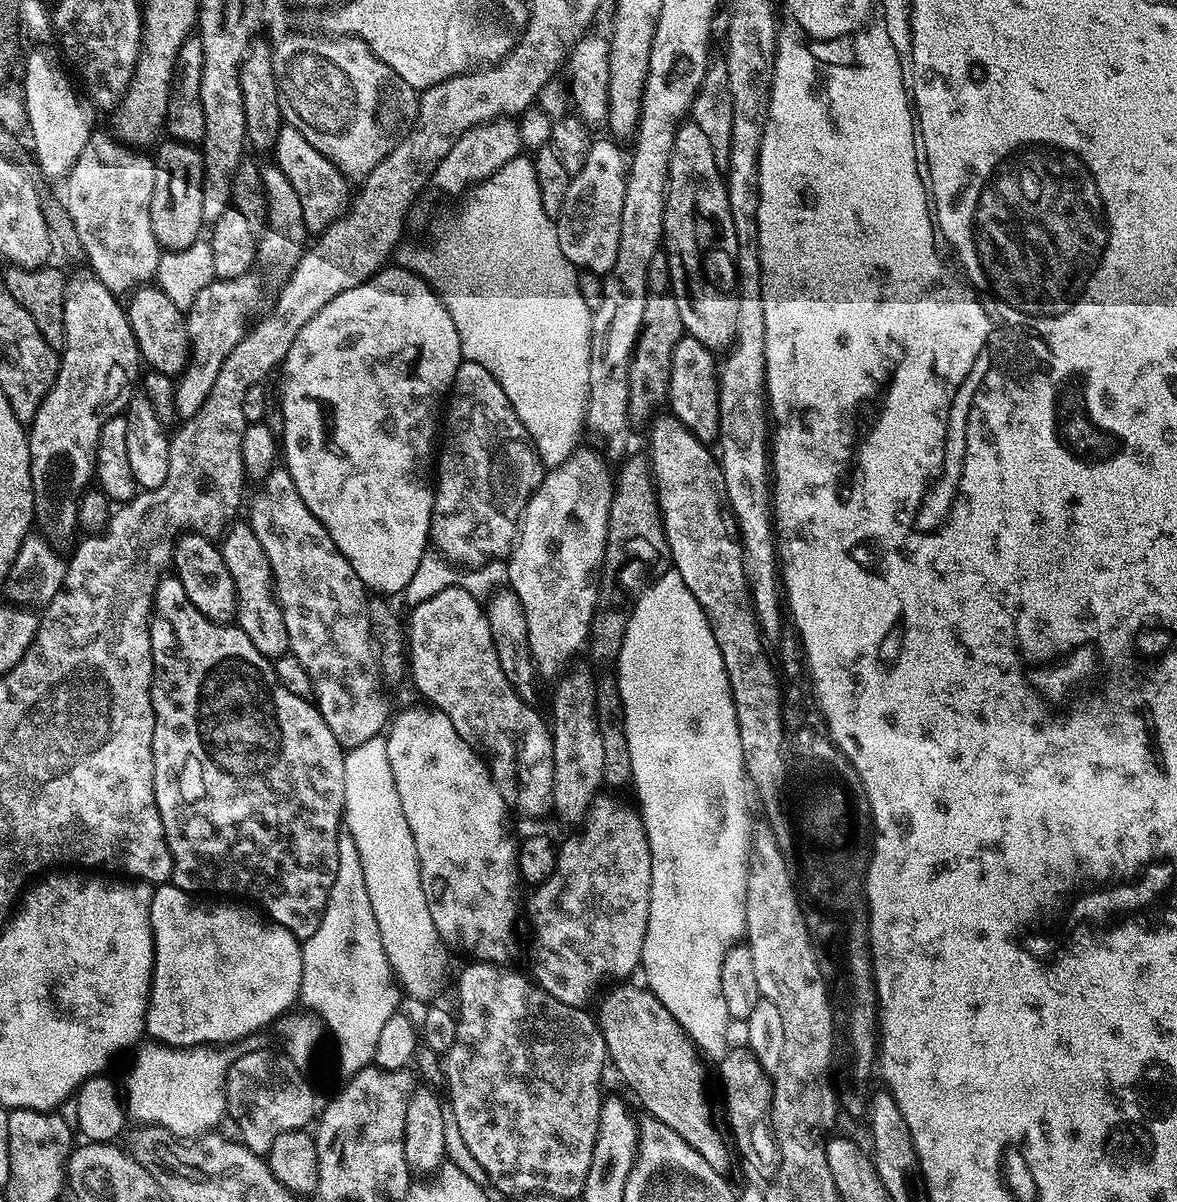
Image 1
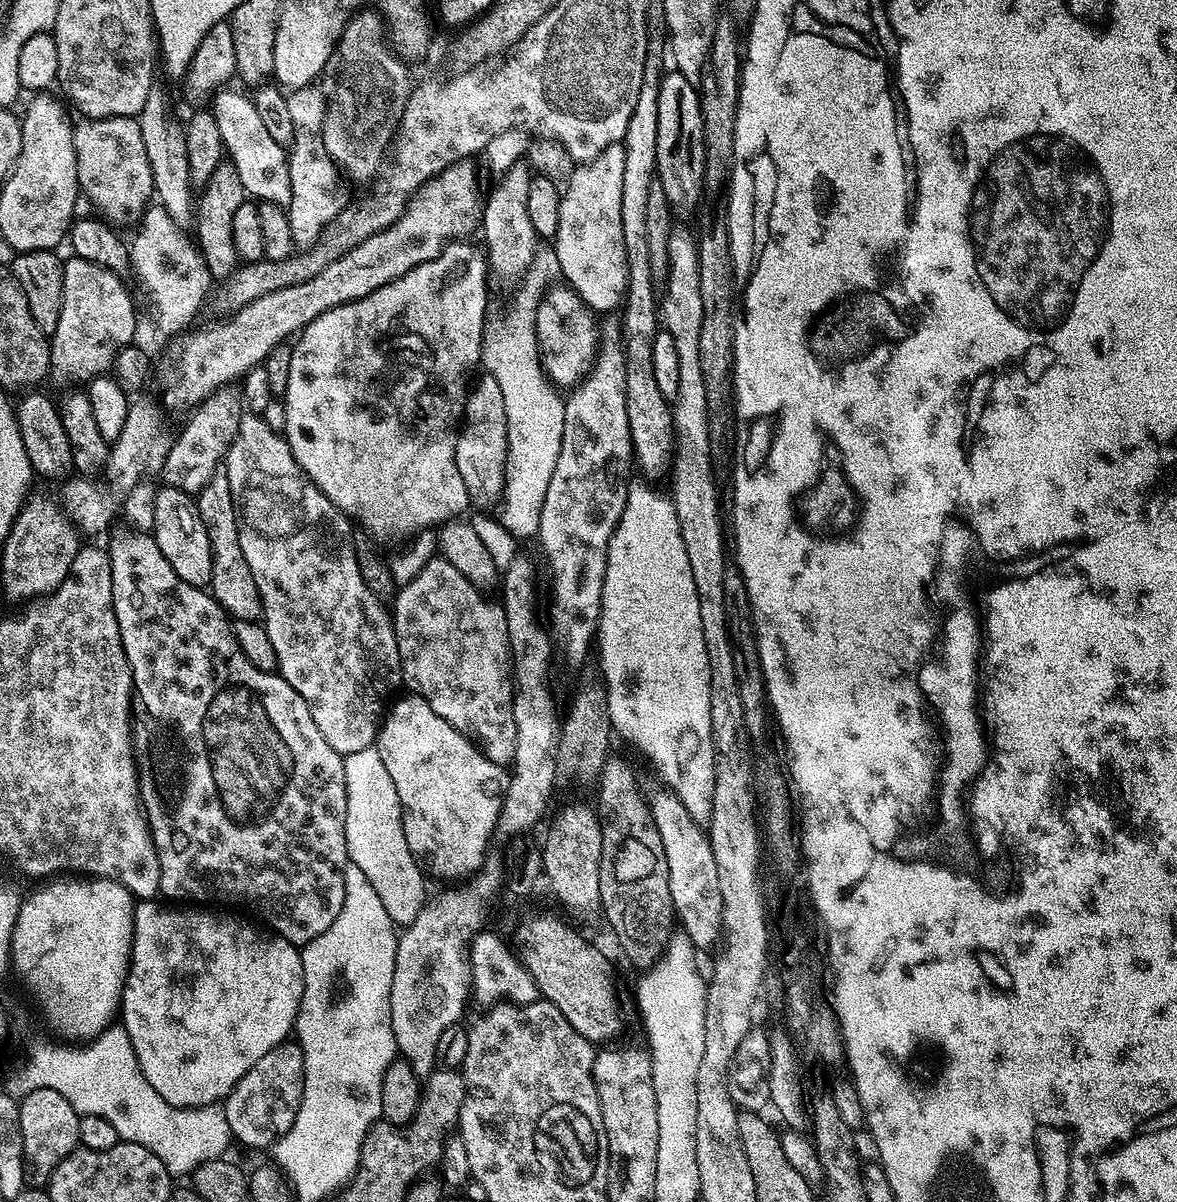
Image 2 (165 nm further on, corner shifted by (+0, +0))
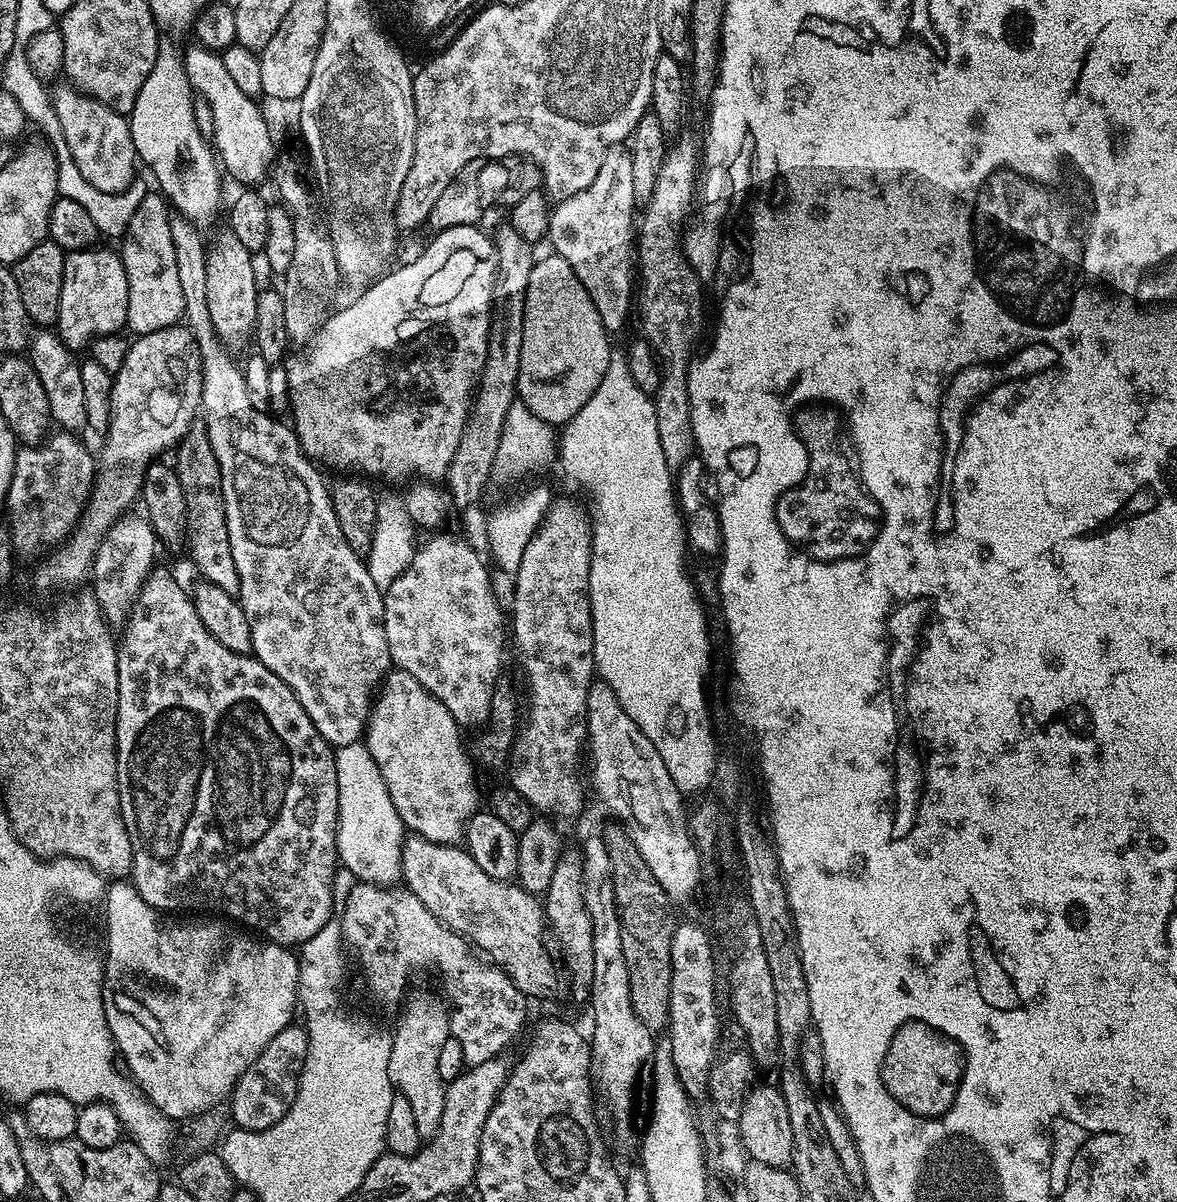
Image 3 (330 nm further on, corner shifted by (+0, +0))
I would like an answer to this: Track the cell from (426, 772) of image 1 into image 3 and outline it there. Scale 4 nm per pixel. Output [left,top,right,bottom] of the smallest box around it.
[366,670,478,844]

